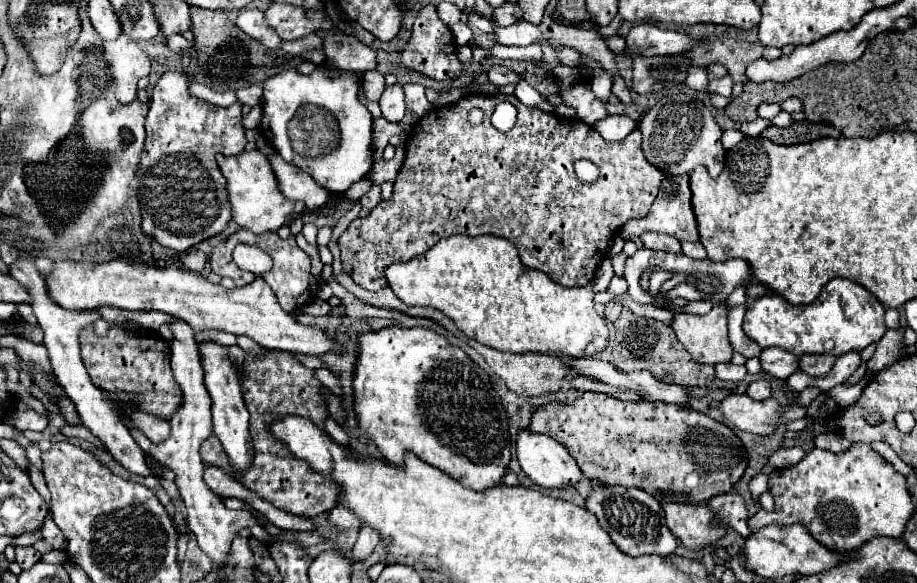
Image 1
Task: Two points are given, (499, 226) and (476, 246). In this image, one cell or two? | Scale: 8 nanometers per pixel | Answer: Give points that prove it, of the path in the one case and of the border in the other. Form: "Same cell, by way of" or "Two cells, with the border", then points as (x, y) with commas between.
Two cells, with the border (437, 243), (439, 239), (456, 234), (465, 234), (471, 237), (487, 234), (511, 241), (519, 250), (520, 258), (522, 259)

